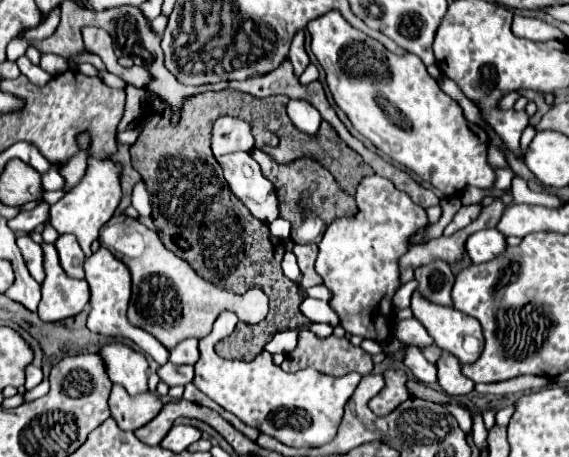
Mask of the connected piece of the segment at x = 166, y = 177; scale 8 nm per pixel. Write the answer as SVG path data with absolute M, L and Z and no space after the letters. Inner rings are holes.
M232 88L220 92L202 92L184 100L180 110L180 122L172 124L170 114L162 112L170 110L170 106L162 104L162 100L156 98L154 106L146 106L140 122L138 140L130 146L132 166L142 176L150 192L152 220L166 248L190 262L190 266L202 278L218 284L224 290L244 294L250 288L260 288L270 298L270 312L260 324L246 324L246 328L236 328L232 334L232 344L224 344L224 340L216 344L216 352L228 360L254 360L276 332L308 324L308 318L298 308L304 300L300 288L282 274L280 262L286 252L282 242L272 244L268 226L248 214L248 208L236 196L228 194L230 198L224 200L224 190L228 190L226 180L210 150L210 132L216 118L224 116L226 110L228 116L244 116L244 120L252 124L252 134L256 138L254 148L268 152L268 156L272 156L280 164L288 164L302 156L318 160L324 168L332 172L340 188L348 194L356 192L360 178L374 174L374 170L360 158L360 154L356 154L340 140L340 136L332 126L328 126L328 122L322 122L322 128L316 136L296 130L296 126L292 126L286 114L286 102L288 96L254 98ZM268 134L274 134L278 142L266 144ZM228 220L234 222L230 226L224 226ZM174 238L188 240L190 250L182 250L174 242Z

